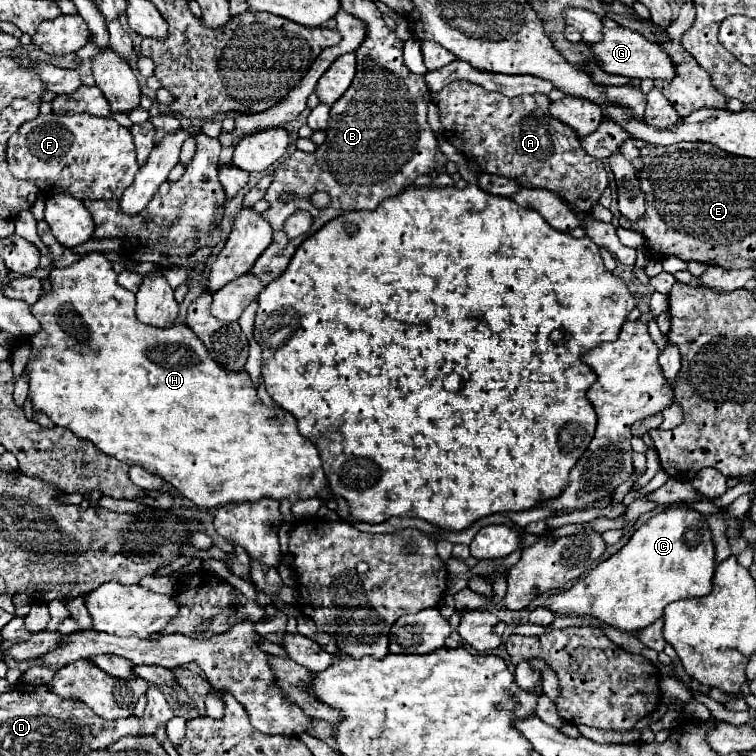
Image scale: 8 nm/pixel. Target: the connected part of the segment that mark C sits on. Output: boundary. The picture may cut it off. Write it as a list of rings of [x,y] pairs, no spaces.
[[[673,503],[665,507],[663,513],[651,517],[645,525],[641,525],[629,543],[617,551],[607,561],[599,563],[587,577],[579,579],[571,589],[551,595],[547,607],[557,615],[591,615],[601,623],[615,627],[619,631],[639,631],[649,627],[653,621],[663,617],[663,609],[679,599],[705,597],[711,593],[711,579],[715,573],[715,545],[711,539],[709,525],[705,517],[693,509],[683,507],[681,503]]]

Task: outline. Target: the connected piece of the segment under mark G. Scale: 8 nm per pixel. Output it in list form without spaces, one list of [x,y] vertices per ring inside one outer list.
[[[615,27],[615,29],[603,29],[603,39],[599,43],[591,45],[591,51],[601,65],[601,69],[609,75],[623,75],[629,79],[673,79],[673,63],[671,59],[661,51],[657,43],[647,41],[643,35],[631,29]]]

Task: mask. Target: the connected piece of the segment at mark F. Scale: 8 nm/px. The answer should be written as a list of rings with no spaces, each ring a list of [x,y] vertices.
[[[39,115],[17,129],[7,145],[13,175],[35,183],[45,197],[69,193],[85,199],[121,199],[139,171],[129,129],[111,117],[95,115]]]

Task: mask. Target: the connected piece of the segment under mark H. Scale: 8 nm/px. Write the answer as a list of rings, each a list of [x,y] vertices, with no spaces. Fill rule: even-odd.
[[[89,253],[65,269],[51,269],[49,281],[51,281],[51,291],[43,293],[39,297],[39,301],[35,305],[31,305],[31,313],[41,323],[41,331],[31,335],[29,339],[25,339],[31,345],[31,355],[29,355],[29,361],[23,371],[27,373],[29,399],[31,399],[33,411],[45,413],[55,425],[73,431],[73,435],[77,435],[79,439],[91,441],[101,453],[111,455],[127,465],[139,465],[145,471],[155,473],[165,483],[171,483],[183,497],[191,499],[197,507],[203,507],[203,509],[211,509],[211,507],[227,505],[227,503],[259,501],[265,495],[273,497],[275,501],[289,499],[291,503],[295,503],[297,499],[315,497],[325,487],[327,479],[325,479],[325,473],[321,467],[319,451],[309,439],[305,439],[303,435],[297,433],[297,419],[289,411],[283,411],[281,407],[277,407],[277,409],[265,407],[257,399],[257,391],[251,385],[249,375],[245,371],[229,373],[221,365],[217,365],[209,357],[205,345],[195,337],[195,333],[187,325],[177,323],[169,329],[155,329],[155,327],[141,323],[135,315],[135,295],[117,285],[117,275],[111,269],[111,263],[101,253]]]

